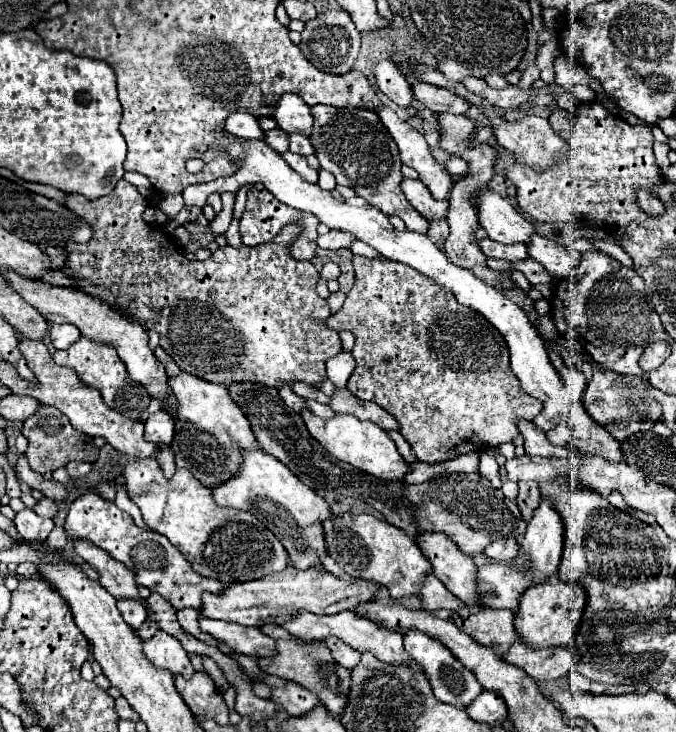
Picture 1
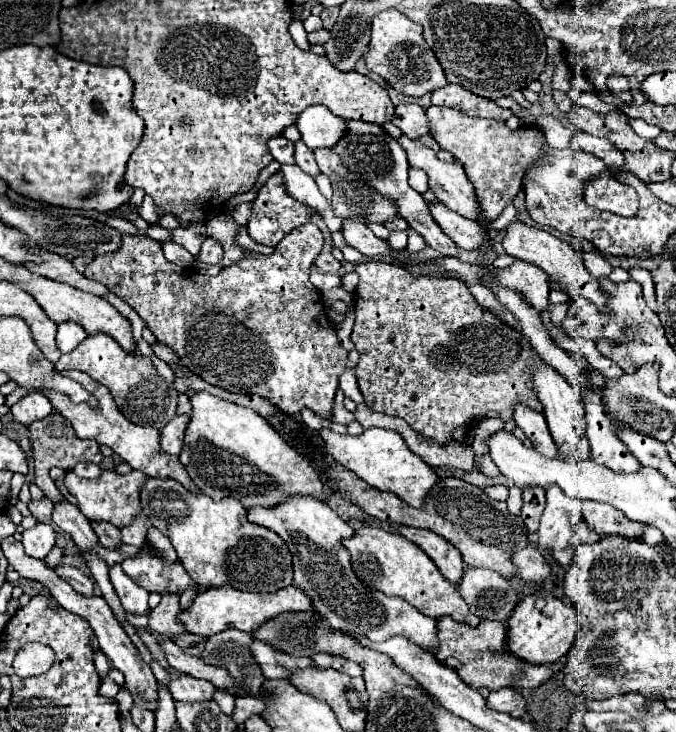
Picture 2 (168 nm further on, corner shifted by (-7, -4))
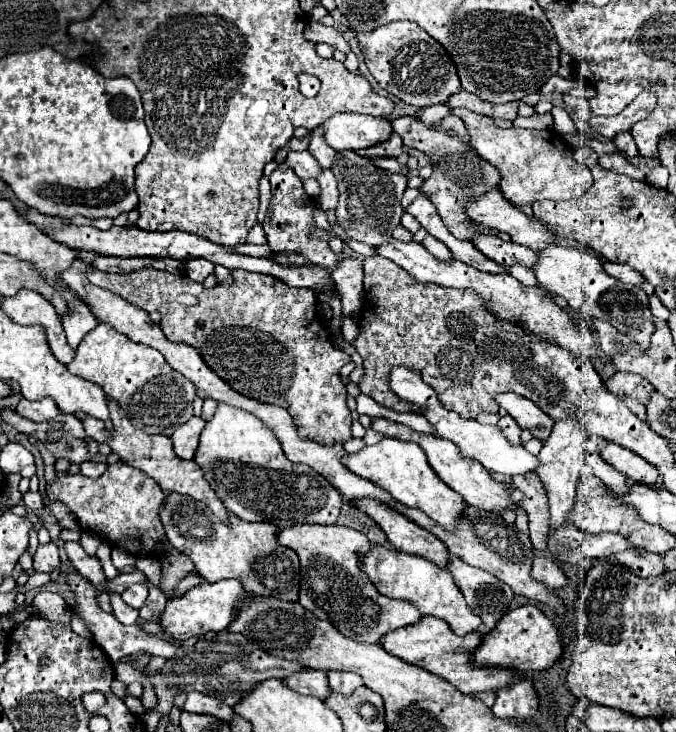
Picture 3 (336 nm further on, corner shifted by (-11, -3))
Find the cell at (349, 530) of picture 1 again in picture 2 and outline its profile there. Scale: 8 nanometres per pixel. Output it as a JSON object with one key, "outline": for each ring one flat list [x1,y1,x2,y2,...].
{"outline":[[361,527,355,531,351,539,343,539,343,547,351,555,351,567,359,581,371,589,377,589,385,595,395,595,411,603,415,609,419,609,423,615,439,619,443,615,449,615,457,621,465,621,471,627,479,625,481,619,473,617,467,603,459,595,457,587,453,587,435,567,435,563,421,551,415,543,407,541,399,533,383,531,379,527]]}

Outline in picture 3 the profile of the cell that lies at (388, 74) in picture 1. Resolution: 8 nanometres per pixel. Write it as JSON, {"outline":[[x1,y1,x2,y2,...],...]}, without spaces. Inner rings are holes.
{"outline":[[399,116,391,124,393,124,395,134,401,136,405,146,417,148,419,152,423,152,429,158,429,164,433,166,433,174,431,174,429,180,425,180,421,184,421,192,433,202,433,206,437,208,437,214,441,216,447,230,455,238,467,240,467,242,471,242,475,238,475,234,493,234,493,236,497,236,499,232,495,232,493,228,481,226,481,224,473,224,465,214,467,198,479,198,479,194,487,194,487,190,499,188,499,182,501,182,501,174,495,172,489,162,483,162,471,150,465,122,457,116,449,116,449,118,443,120,443,128,427,128,417,118],[447,132,457,132,457,134,449,136]]}

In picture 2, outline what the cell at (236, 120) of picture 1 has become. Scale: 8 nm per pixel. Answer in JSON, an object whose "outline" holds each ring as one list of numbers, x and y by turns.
{"outline":[[281,135,271,137,267,147,269,147,271,155,275,157,275,161,279,161,279,163,295,163,295,159,293,159,293,143,287,141,285,137,281,137]]}

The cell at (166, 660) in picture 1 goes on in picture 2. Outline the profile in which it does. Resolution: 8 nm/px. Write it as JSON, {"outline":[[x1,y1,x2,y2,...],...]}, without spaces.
{"outline":[[169,671,169,691,173,695,175,701,187,701,187,703,195,703,195,701,207,701,211,699,215,687,205,681,205,679,195,679,187,673,181,671]]}

